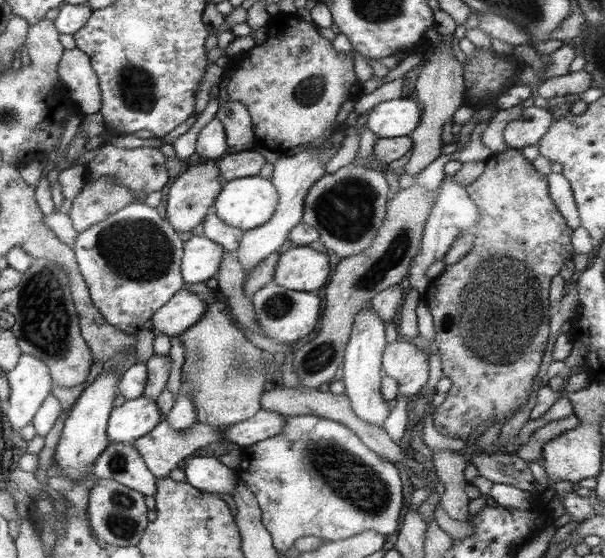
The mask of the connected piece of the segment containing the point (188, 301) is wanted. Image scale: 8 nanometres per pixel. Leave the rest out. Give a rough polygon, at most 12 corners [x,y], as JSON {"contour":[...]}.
{"contour":[[185,288],[151,317],[151,330],[180,336],[206,311]]}

